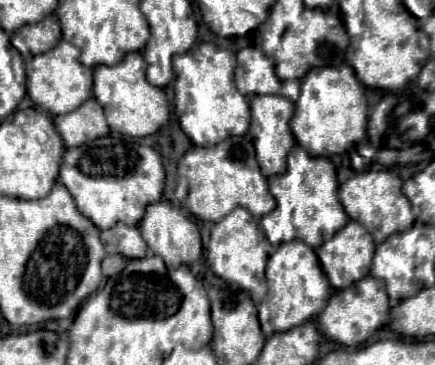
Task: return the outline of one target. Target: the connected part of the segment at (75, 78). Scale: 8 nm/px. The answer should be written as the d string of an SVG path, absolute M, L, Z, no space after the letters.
M62 39L54 49L36 55L28 63L26 67L28 95L40 109L52 115L62 115L62 113L70 113L70 109L78 109L82 101L92 97L92 69L82 65L78 57L80 57L80 49Z

